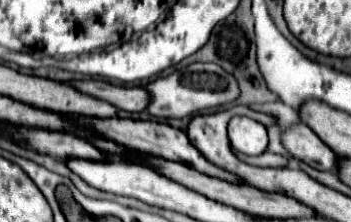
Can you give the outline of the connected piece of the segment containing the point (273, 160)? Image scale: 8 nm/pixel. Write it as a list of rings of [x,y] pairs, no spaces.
[[[265,151],[257,157],[249,157],[249,155],[243,155],[243,153],[237,153],[235,155],[239,159],[243,159],[245,163],[251,163],[251,165],[257,165],[257,167],[287,167],[289,165],[289,159],[283,159],[283,155],[275,155],[271,151]]]

